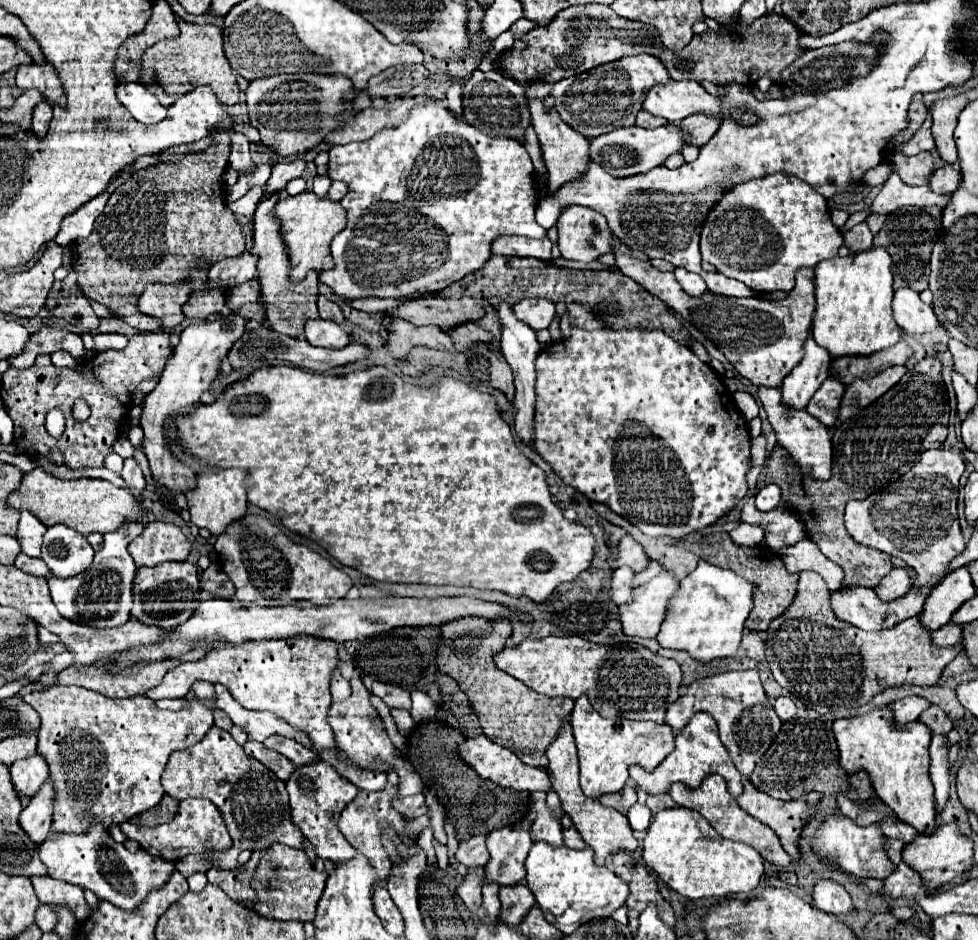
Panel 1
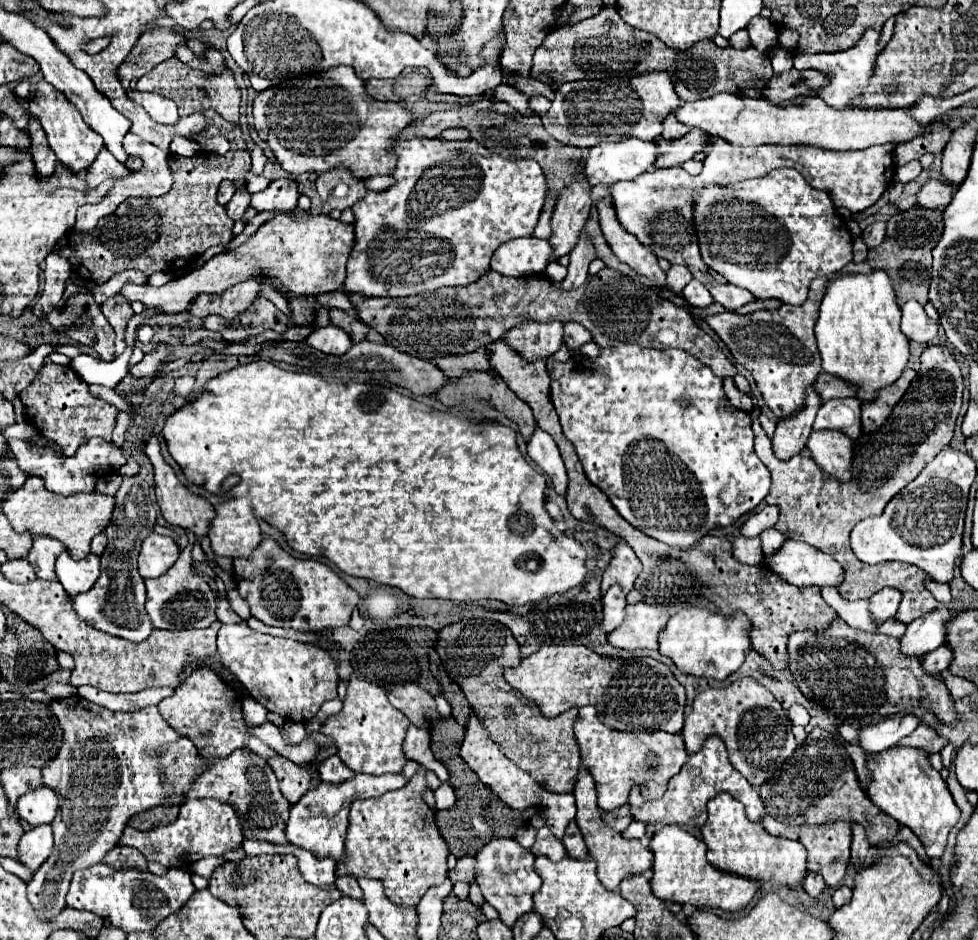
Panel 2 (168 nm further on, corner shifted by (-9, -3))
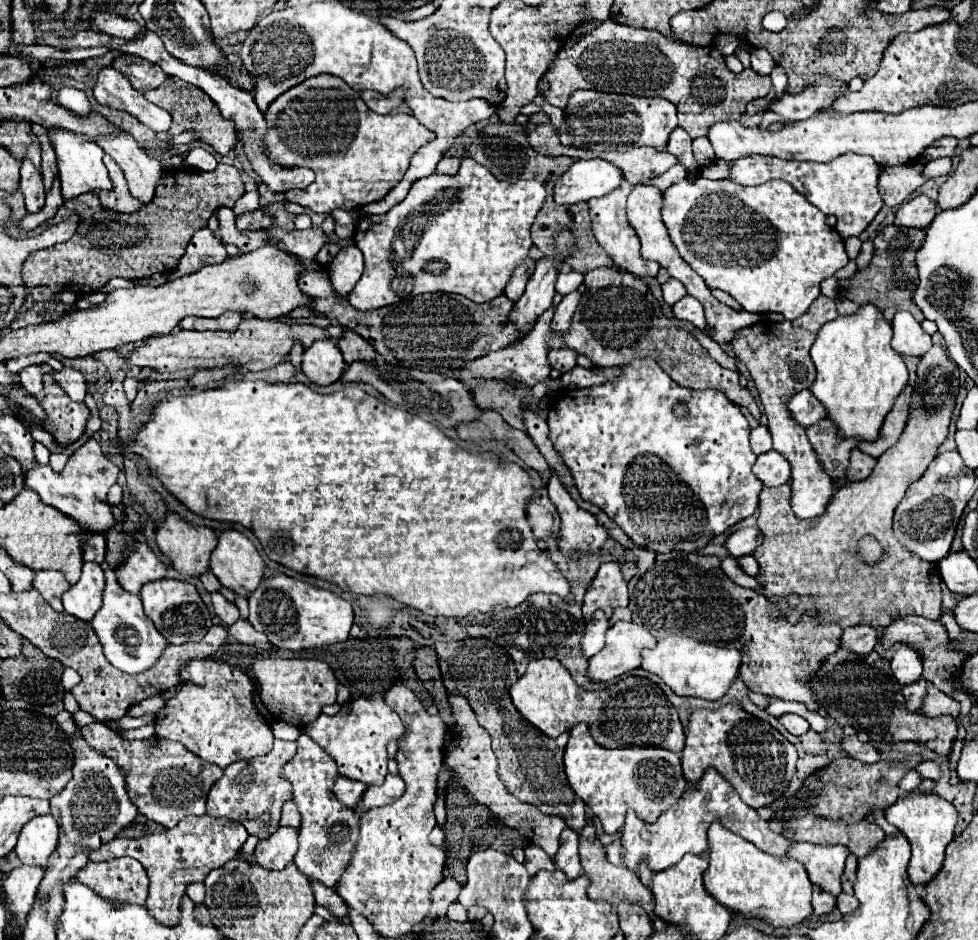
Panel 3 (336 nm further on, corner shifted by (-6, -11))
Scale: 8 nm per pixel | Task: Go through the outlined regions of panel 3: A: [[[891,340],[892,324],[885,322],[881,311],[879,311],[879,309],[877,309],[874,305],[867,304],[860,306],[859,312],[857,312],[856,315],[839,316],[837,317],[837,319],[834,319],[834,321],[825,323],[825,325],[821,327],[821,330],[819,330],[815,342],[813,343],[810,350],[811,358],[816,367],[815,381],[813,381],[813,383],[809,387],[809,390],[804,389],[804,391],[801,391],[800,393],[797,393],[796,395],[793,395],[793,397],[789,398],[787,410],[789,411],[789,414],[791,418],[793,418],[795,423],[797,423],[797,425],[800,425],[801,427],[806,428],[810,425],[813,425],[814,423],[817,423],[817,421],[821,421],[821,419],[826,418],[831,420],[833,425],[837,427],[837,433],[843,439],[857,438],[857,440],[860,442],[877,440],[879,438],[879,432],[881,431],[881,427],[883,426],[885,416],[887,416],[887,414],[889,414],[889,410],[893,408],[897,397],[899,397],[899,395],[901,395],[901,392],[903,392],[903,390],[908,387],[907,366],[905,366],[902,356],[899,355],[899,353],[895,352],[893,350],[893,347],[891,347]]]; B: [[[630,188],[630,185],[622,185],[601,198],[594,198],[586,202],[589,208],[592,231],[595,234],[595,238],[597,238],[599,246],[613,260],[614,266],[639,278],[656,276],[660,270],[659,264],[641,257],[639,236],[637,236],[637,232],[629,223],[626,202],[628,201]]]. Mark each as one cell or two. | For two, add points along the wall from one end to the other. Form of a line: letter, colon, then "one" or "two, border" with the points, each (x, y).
A: two, border (809, 389), (824, 409), (824, 417)
B: one

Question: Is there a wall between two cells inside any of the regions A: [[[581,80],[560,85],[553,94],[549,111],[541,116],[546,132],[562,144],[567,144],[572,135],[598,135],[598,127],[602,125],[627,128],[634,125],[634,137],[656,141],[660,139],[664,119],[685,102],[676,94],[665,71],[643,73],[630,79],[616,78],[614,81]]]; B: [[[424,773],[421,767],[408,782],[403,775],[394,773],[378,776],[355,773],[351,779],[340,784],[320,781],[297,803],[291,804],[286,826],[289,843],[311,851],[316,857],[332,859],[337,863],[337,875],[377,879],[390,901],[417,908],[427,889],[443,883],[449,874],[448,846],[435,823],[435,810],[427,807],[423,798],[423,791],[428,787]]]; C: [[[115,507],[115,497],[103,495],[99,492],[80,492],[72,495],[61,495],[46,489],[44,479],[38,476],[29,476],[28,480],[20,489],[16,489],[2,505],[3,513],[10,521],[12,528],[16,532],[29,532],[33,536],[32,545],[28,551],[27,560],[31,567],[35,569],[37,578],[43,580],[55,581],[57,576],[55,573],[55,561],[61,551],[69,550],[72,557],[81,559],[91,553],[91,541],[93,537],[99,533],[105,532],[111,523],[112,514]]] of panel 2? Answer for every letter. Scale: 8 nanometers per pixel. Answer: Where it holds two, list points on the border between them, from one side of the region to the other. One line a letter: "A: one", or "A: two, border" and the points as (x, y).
A: one
B: two, border (407, 782), (377, 796), (358, 798), (351, 803), (345, 856), (337, 864)
C: two, border (33, 536), (35, 534), (54, 536), (66, 548)

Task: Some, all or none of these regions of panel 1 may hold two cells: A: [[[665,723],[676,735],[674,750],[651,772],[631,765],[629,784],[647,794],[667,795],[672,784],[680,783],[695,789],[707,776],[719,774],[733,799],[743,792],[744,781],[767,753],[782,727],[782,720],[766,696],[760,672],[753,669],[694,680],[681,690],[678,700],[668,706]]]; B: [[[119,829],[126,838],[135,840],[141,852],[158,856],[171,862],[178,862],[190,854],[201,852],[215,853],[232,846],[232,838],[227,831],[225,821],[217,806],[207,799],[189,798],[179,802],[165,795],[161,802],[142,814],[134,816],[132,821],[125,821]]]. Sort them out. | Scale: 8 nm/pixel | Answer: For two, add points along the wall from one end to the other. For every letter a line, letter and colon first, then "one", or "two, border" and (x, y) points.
A: two, border (675, 734), (696, 712), (705, 711), (714, 720), (718, 738), (734, 767), (745, 779)
B: two, border (180, 802), (174, 816), (167, 822), (146, 826), (131, 821)

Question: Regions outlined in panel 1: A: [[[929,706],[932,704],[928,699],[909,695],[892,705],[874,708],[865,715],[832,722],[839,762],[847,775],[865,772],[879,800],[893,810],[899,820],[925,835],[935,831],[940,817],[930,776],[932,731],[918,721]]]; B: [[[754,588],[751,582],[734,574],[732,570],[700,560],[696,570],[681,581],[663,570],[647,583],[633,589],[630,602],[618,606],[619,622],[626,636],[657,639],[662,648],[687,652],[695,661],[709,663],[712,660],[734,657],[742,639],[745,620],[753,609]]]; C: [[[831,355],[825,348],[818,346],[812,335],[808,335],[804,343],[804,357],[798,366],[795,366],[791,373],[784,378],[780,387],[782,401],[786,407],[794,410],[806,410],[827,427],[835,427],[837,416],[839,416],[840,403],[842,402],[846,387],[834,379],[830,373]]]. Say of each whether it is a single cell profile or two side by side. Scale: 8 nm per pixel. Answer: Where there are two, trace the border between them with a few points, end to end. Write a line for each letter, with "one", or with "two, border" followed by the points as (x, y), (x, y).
A: two, border (892, 705), (891, 715), (895, 723), (903, 724), (914, 720), (917, 721)
B: two, border (680, 581), (667, 604), (665, 616), (659, 626), (656, 638)
C: two, border (831, 376), (814, 392), (805, 406), (806, 409)

